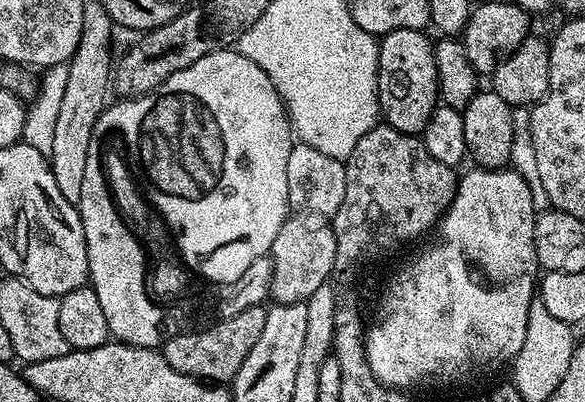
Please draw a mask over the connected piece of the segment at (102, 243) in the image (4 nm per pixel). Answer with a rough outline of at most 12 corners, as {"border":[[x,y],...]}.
{"border":[[82,183],[90,286],[109,336],[159,348],[162,311],[106,185]]}

